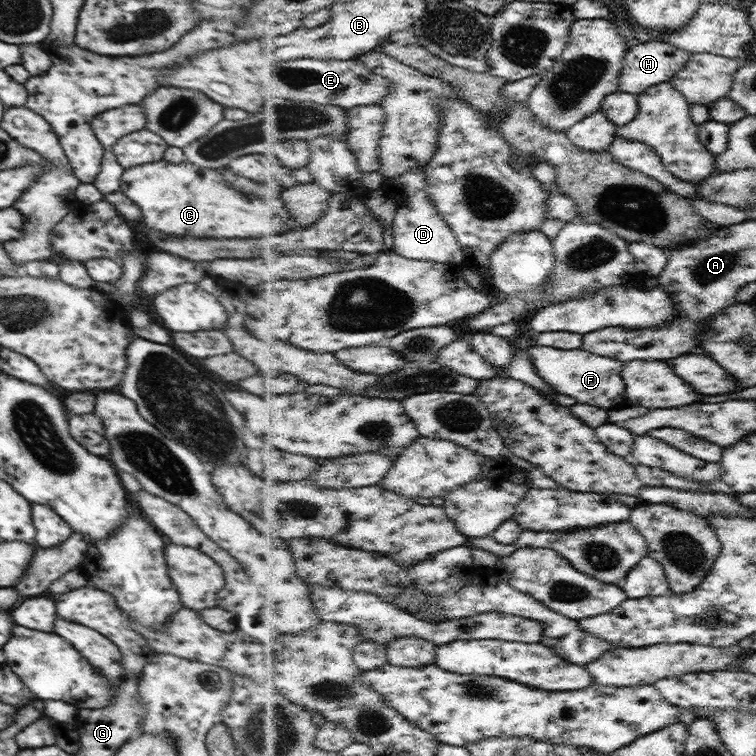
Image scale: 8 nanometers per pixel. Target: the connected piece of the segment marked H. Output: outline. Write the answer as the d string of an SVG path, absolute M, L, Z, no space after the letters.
M660 41L631 45L620 75L621 90L641 95L661 82L672 81L686 68L693 52Z

